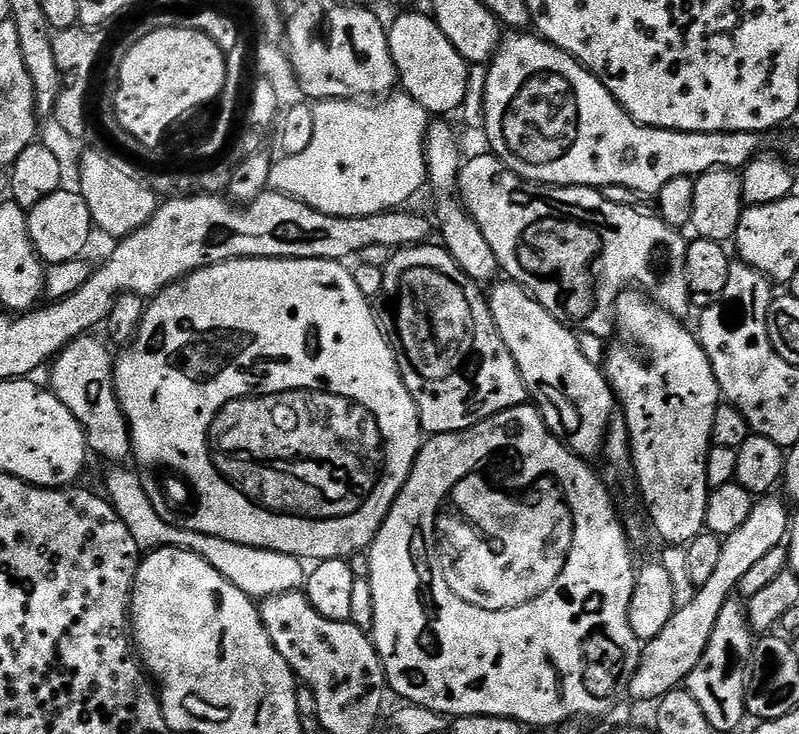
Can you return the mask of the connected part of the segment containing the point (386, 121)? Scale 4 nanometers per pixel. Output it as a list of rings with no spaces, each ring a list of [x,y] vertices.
[[[407,94],[389,95],[387,98],[381,99],[371,108],[371,103],[357,102],[356,100],[321,100],[312,104],[312,113],[314,114],[314,138],[310,141],[310,146],[306,146],[306,150],[302,150],[302,154],[294,154],[293,156],[281,155],[279,159],[273,163],[270,170],[270,178],[268,179],[268,188],[274,192],[281,192],[287,196],[298,198],[302,202],[306,202],[306,206],[310,206],[314,210],[322,210],[322,214],[330,214],[331,216],[373,216],[379,212],[390,212],[399,209],[420,187],[425,187],[428,178],[428,164],[424,160],[424,146],[426,141],[426,133],[430,123],[430,113],[426,111],[418,102],[414,102],[414,98]]]

